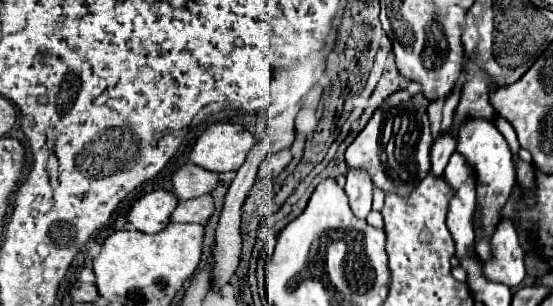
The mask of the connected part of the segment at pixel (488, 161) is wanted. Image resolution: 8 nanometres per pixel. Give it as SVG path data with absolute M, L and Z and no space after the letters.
M473 120L465 122L465 130L459 134L457 142L457 152L465 156L467 164L471 166L475 174L475 190L477 190L477 202L475 202L475 216L473 216L473 228L475 228L475 244L477 244L477 256L481 262L491 262L493 260L493 248L491 248L491 238L495 234L495 228L500 222L500 211L511 195L515 184L515 168L511 160L509 146L503 138L503 134L495 128L495 124L485 122L485 120Z

